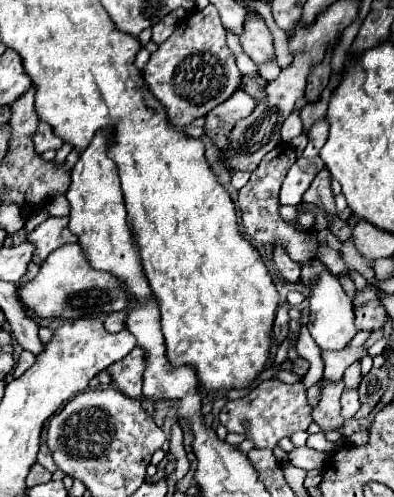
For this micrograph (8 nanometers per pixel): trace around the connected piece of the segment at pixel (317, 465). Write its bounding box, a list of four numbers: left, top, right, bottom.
[289,447,329,471]

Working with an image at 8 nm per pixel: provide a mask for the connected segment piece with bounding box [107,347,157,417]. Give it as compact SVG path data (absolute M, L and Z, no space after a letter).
M135 347L125 359L113 363L111 367L107 367L107 373L113 381L113 385L123 391L127 397L139 399L141 405L145 407L145 411L155 417L157 409L155 403L151 399L145 399L141 393L141 383L143 383L143 373L147 367L147 355L143 351L143 347Z

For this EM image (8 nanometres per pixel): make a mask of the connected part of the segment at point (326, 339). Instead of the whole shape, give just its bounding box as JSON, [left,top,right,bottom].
[307,271,357,351]

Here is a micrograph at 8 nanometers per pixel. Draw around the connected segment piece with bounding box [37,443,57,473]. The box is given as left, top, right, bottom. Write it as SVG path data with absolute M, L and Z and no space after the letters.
M42 443L40 446L37 455L37 463L41 463L41 465L45 467L47 471L51 471L51 473L53 473L53 471L57 471L57 465L51 461L51 453L45 443Z

